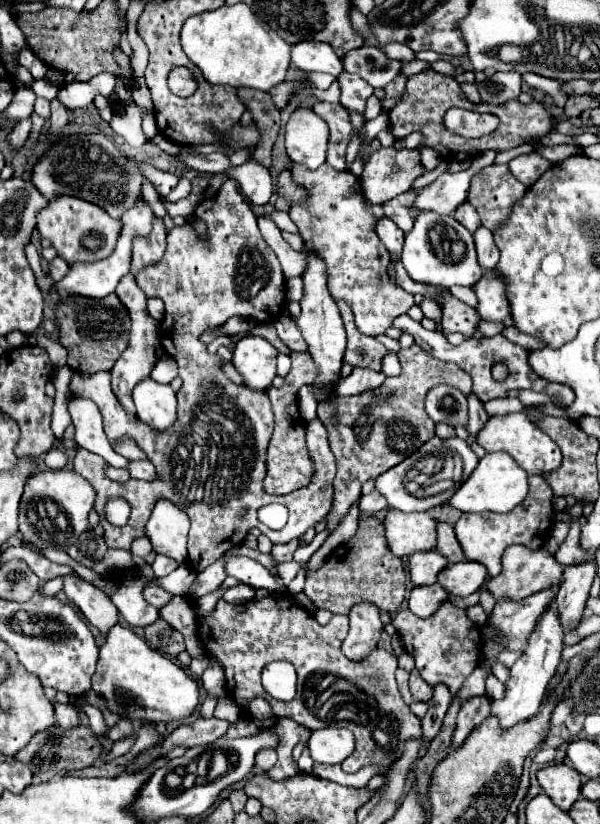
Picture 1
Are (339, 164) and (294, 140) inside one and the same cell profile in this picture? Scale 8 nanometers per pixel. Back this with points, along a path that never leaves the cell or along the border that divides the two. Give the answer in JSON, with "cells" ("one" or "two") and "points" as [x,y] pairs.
{"cells":"two","points":[[312,104],[315,114],[318,114],[321,118],[323,118],[323,120],[327,122],[329,127],[330,142],[327,150],[326,163]]}

